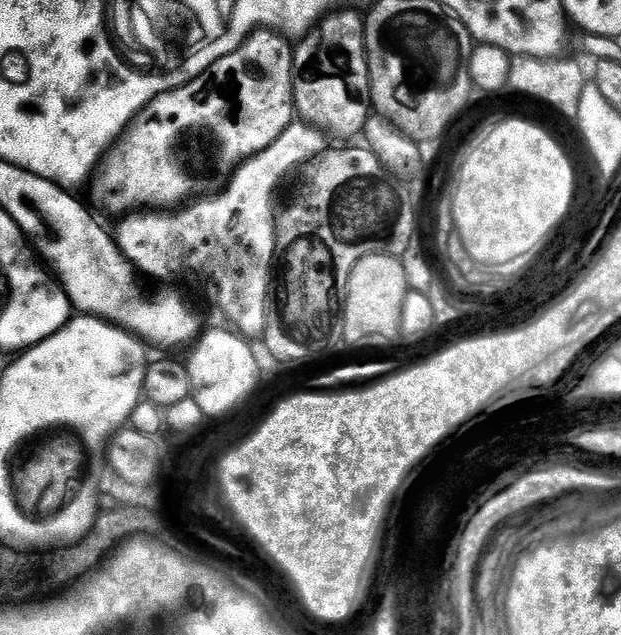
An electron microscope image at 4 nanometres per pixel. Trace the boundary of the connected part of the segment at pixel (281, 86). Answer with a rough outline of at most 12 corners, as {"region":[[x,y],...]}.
{"region":[[255,30],[150,101],[95,209],[174,210],[295,123],[294,54]]}

